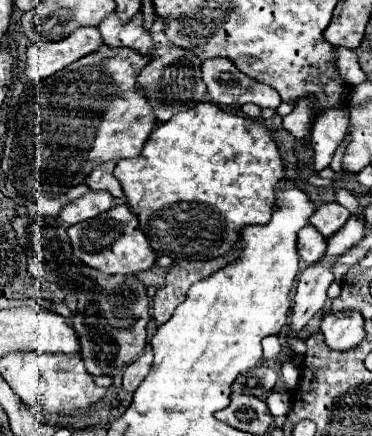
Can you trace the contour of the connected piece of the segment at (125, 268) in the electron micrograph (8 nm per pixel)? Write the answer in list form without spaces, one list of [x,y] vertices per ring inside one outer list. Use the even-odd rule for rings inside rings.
[[[115,205],[113,209],[105,211],[99,217],[81,221],[77,225],[71,225],[67,229],[71,249],[79,261],[85,265],[91,265],[93,269],[99,269],[107,275],[135,275],[139,271],[145,271],[155,265],[157,255],[153,253],[147,237],[139,229],[139,221],[135,213],[125,205]]]

